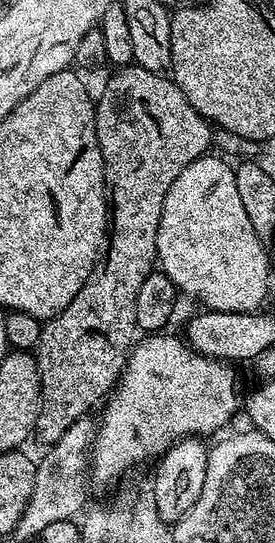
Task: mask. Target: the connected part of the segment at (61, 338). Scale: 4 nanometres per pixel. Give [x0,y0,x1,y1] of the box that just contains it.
[34,65,211,445]

